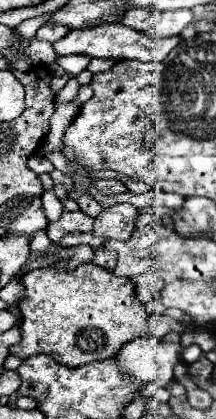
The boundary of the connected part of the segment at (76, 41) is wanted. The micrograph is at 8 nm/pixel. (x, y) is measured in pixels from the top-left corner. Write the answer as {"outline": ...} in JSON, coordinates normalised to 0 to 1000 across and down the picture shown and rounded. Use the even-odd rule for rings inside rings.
{"outline":[[[463,57],[463,62],[426,62],[398,72],[324,72],[287,95],[269,95],[250,105],[250,124],[269,134],[315,134],[315,129],[380,129],[380,134],[417,134],[417,138],[537,138],[537,143],[574,143],[574,138],[611,138],[611,143],[759,143],[778,134],[778,124],[833,100],[824,86],[787,86],[787,91],[750,91],[750,95],[704,95],[657,76],[630,76],[611,67],[583,67],[565,57]]]}

